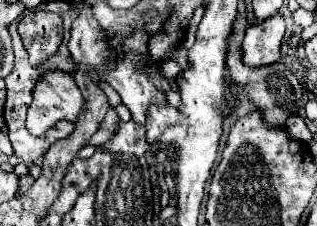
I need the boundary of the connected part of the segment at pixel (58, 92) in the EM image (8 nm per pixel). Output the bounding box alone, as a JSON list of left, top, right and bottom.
[26,72,84,136]

